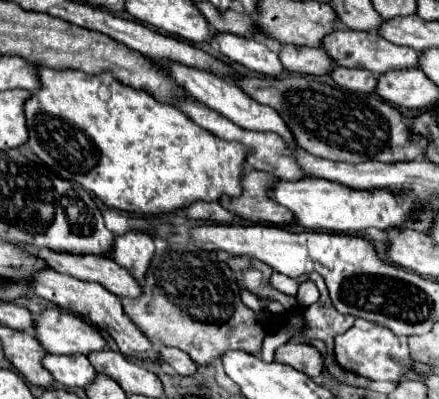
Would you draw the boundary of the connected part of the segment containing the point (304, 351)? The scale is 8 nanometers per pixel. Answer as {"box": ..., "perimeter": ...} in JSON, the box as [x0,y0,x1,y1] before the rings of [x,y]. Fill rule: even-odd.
{"box":[275,342,323,378],"perimeter":[[[287,342],[277,348],[275,362],[289,364],[299,372],[305,372],[309,378],[315,378],[323,370],[323,358],[321,352],[313,346],[299,344],[299,342]]]}

